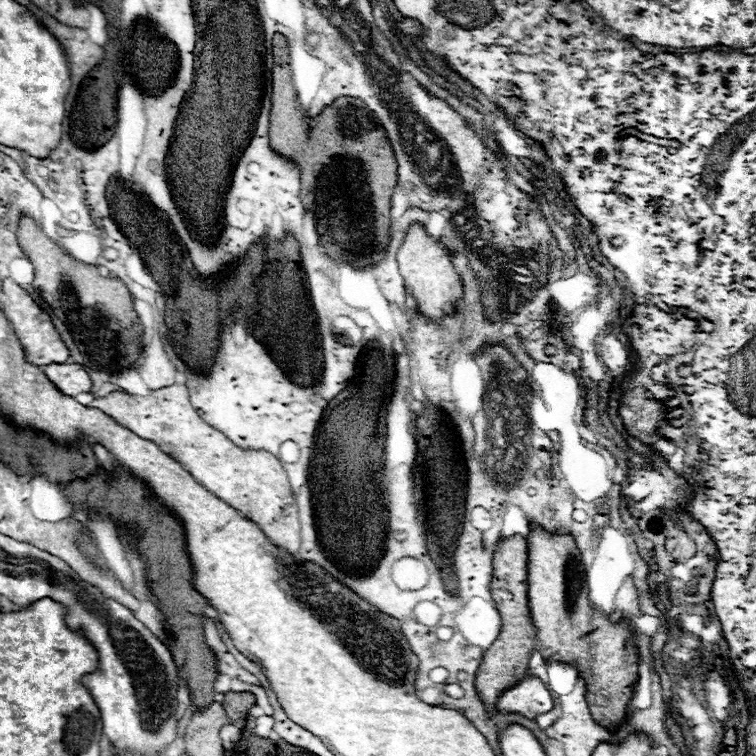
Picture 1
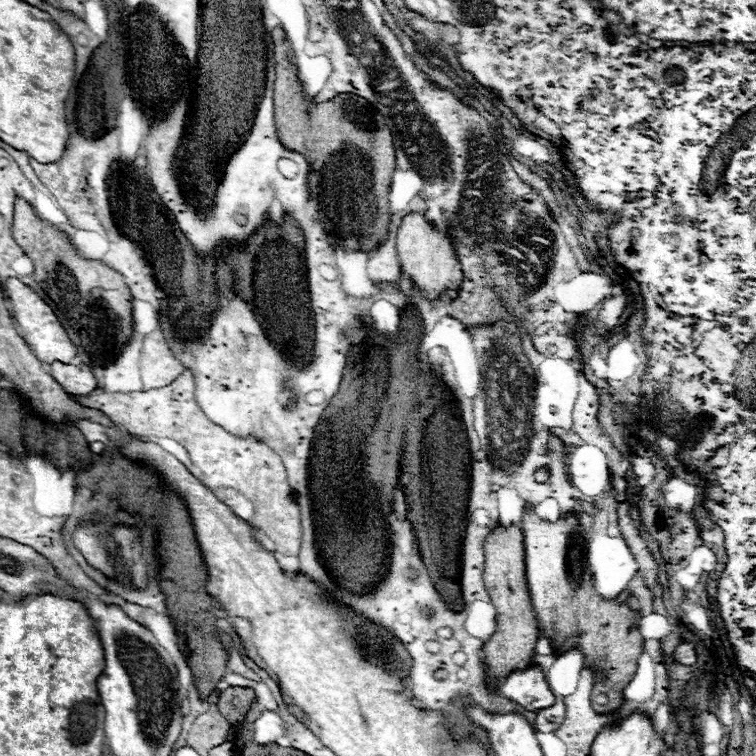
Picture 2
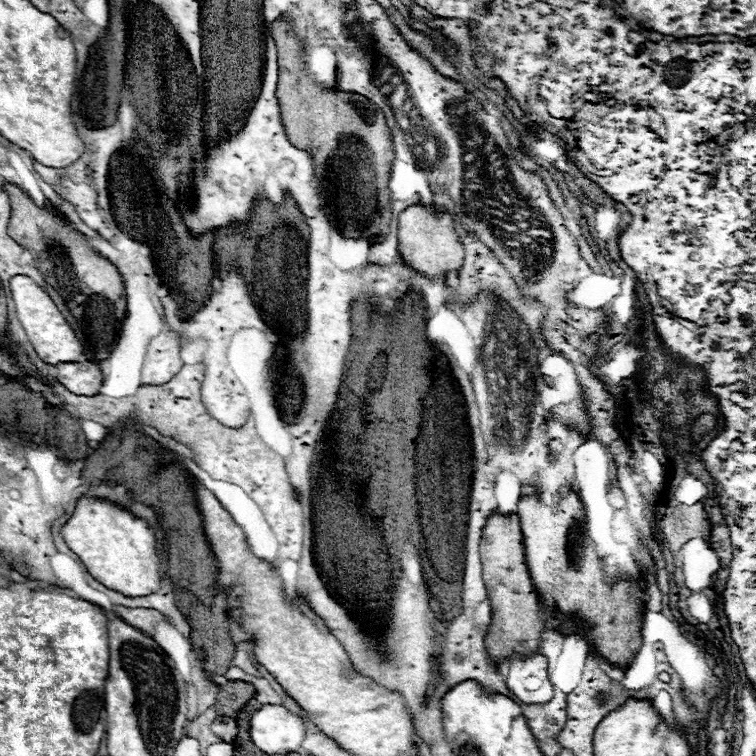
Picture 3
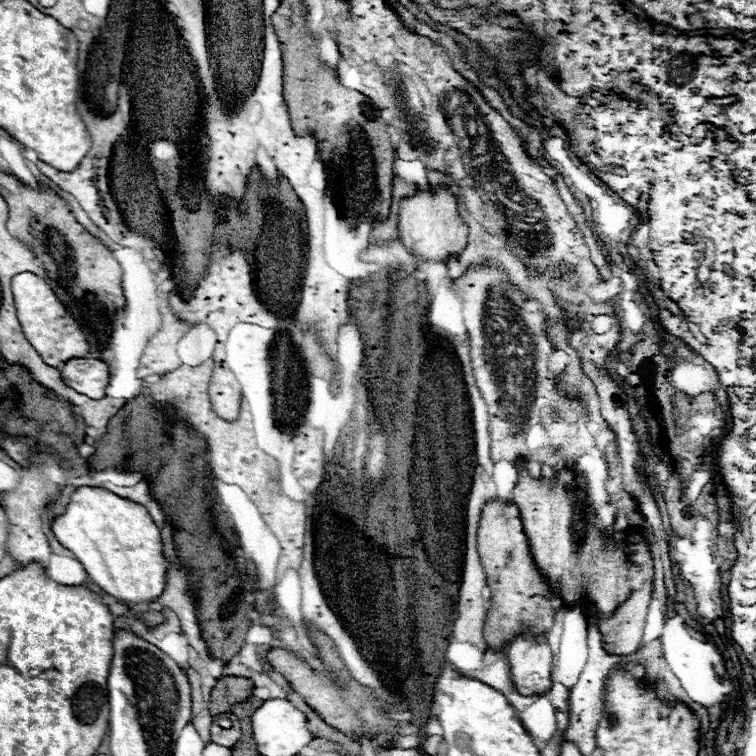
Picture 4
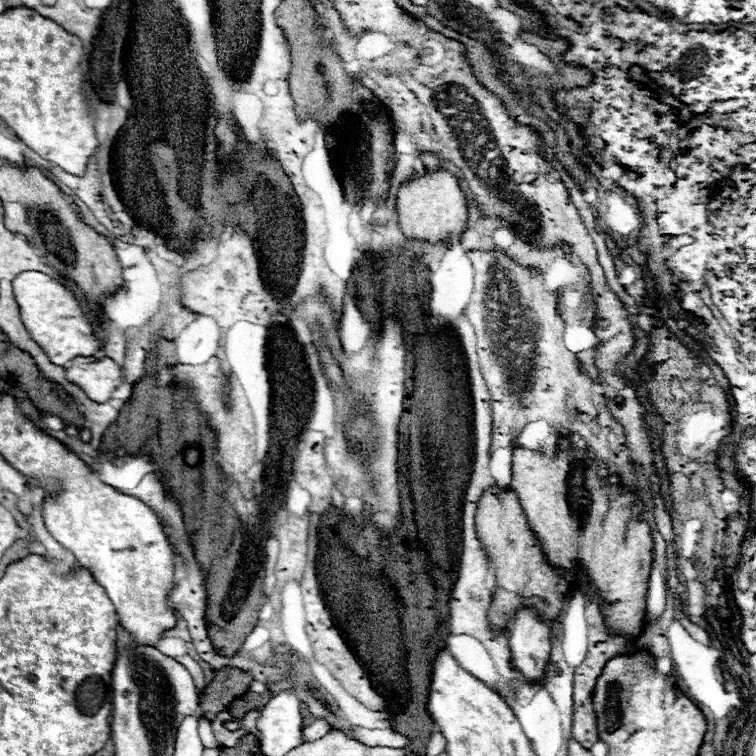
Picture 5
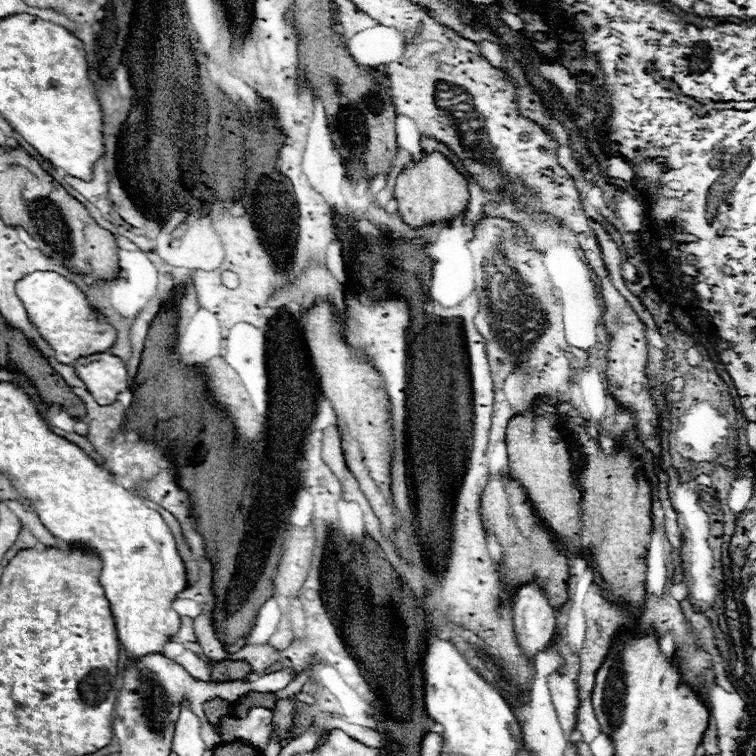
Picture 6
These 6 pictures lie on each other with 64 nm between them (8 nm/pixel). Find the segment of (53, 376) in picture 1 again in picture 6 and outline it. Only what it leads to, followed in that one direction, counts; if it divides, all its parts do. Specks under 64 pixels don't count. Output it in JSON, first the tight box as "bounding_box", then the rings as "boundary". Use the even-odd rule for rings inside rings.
{"bounding_box":[72,356,128,404],"boundary":[[[82,356],[80,360],[74,360],[72,366],[98,404],[112,404],[116,400],[116,394],[128,388],[126,366],[116,356]]]}

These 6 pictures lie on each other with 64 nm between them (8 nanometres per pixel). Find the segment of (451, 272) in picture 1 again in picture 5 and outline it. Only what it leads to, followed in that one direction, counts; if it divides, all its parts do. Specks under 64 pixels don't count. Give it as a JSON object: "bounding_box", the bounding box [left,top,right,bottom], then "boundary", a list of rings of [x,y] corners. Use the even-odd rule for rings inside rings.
{"bounding_box":[398,172,468,242],"boundary":[[[448,172],[424,174],[414,178],[398,192],[398,224],[408,240],[420,238],[428,242],[440,242],[444,238],[462,238],[466,232],[468,206],[466,196],[458,186],[458,180]]]}

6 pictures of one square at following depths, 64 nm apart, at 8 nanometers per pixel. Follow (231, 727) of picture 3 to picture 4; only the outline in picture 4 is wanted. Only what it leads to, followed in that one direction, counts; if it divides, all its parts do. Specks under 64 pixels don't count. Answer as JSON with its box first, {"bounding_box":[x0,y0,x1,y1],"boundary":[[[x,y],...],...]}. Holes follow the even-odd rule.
{"bounding_box":[210,713,241,748],"boundary":[[[224,713],[214,716],[210,733],[212,742],[228,748],[232,748],[241,737],[239,722],[236,719],[236,716],[232,713]],[[220,718],[229,718],[232,721],[232,727],[230,729],[225,729],[218,726],[218,724],[220,724]]]}

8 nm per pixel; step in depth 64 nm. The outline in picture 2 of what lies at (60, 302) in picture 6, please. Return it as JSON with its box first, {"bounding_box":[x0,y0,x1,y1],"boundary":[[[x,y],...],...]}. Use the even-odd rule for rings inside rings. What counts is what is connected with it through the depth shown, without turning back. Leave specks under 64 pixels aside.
{"bounding_box":[6,278,76,364],"boundary":[[[8,278],[6,280],[6,292],[8,292],[6,306],[8,306],[8,310],[10,310],[12,318],[14,318],[14,324],[16,324],[18,332],[20,332],[20,336],[30,346],[32,354],[40,362],[46,362],[46,364],[52,364],[54,360],[68,364],[76,356],[76,348],[70,342],[68,334],[64,332],[62,324],[58,322],[58,318],[54,316],[54,312],[50,310],[50,306],[44,300],[40,300],[38,294],[30,286],[22,284],[18,278]]]}

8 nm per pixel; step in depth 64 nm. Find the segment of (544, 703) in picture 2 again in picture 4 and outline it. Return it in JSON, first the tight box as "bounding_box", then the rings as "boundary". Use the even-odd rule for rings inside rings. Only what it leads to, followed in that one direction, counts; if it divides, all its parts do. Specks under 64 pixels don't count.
{"bounding_box":[508,634,552,696],"boundary":[[[530,634],[516,638],[508,646],[508,660],[516,692],[520,692],[522,696],[532,696],[546,694],[550,690],[552,652],[544,638],[534,640]]]}

